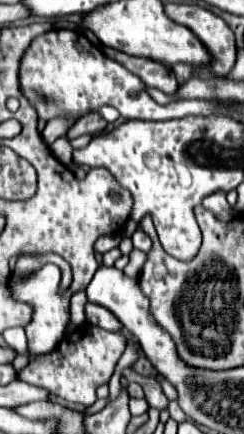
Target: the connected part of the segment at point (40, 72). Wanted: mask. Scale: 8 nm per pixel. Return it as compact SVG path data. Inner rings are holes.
M52 29L40 37L36 37L30 47L24 51L18 69L18 81L22 95L36 109L38 119L70 119L78 121L86 113L96 113L100 107L110 105L120 111L125 120L164 121L180 119L188 115L210 117L218 111L216 101L174 101L166 107L158 105L146 91L144 81L130 73L126 67L104 55L98 47L94 47L84 33L70 29Z

